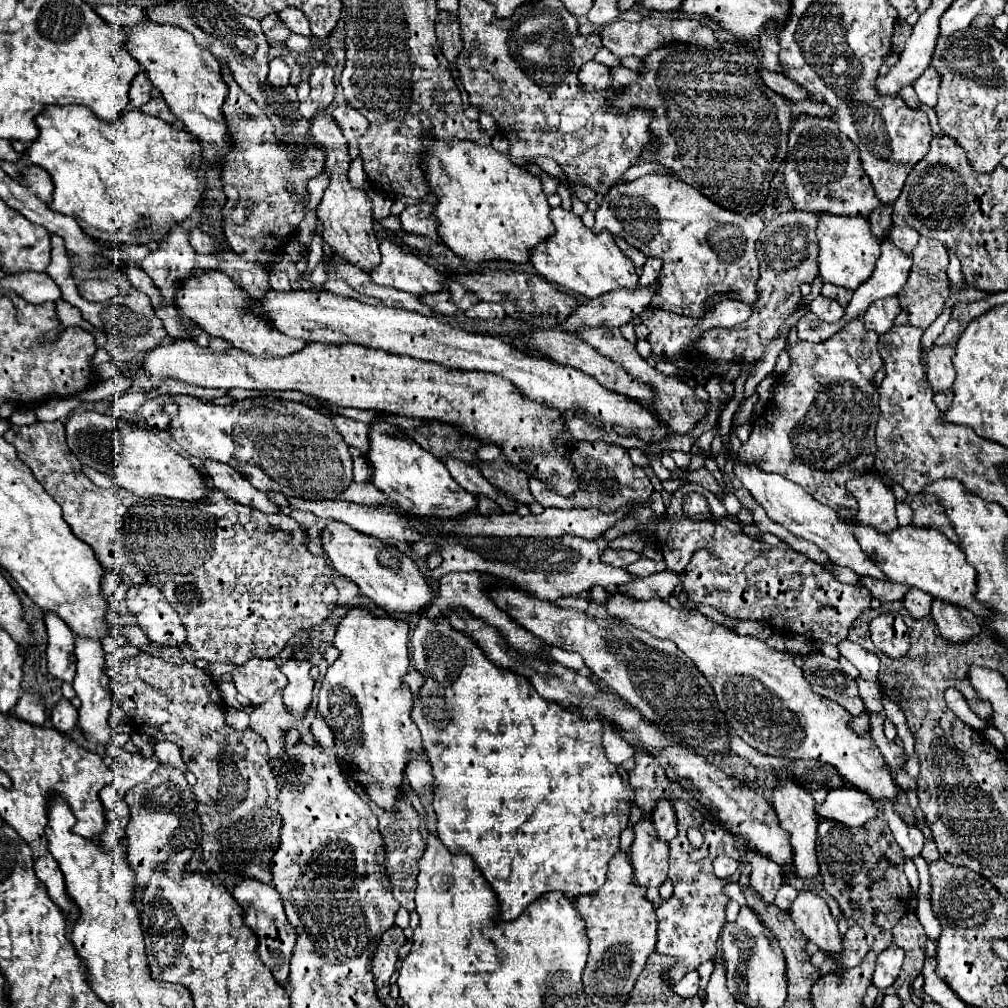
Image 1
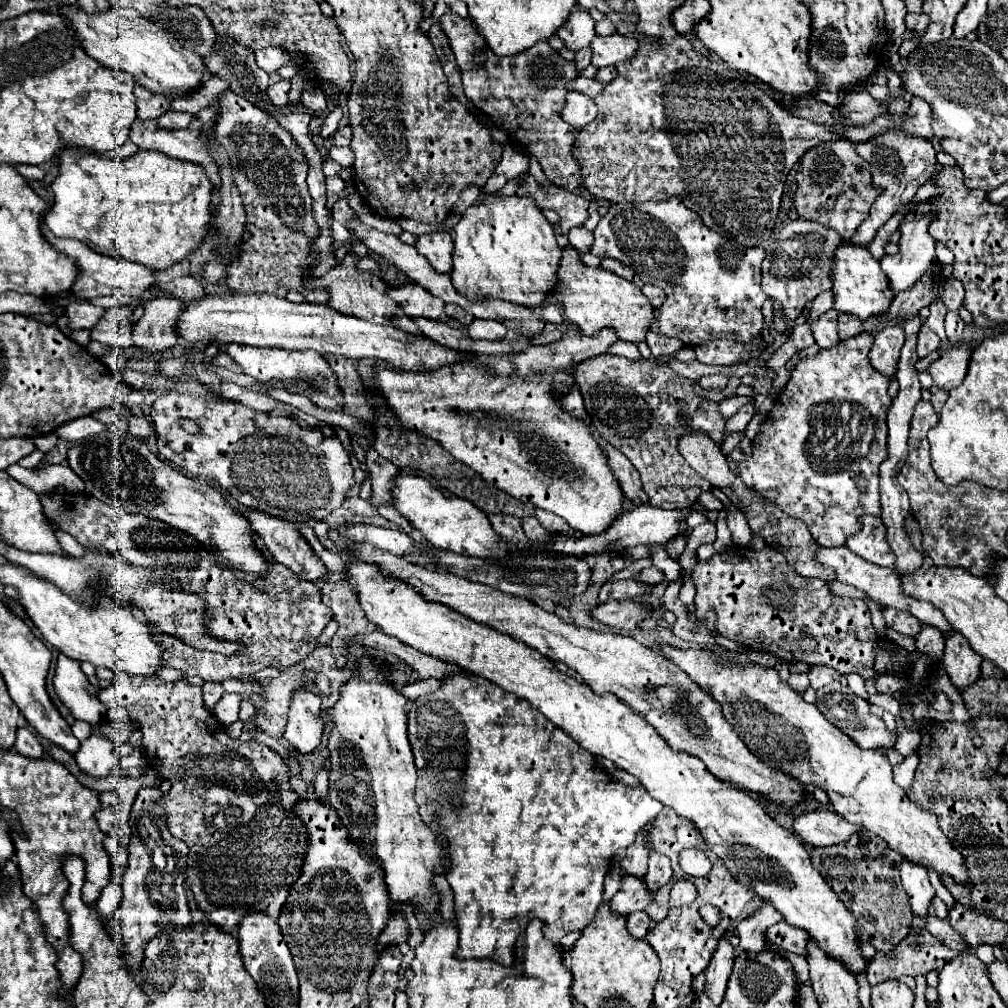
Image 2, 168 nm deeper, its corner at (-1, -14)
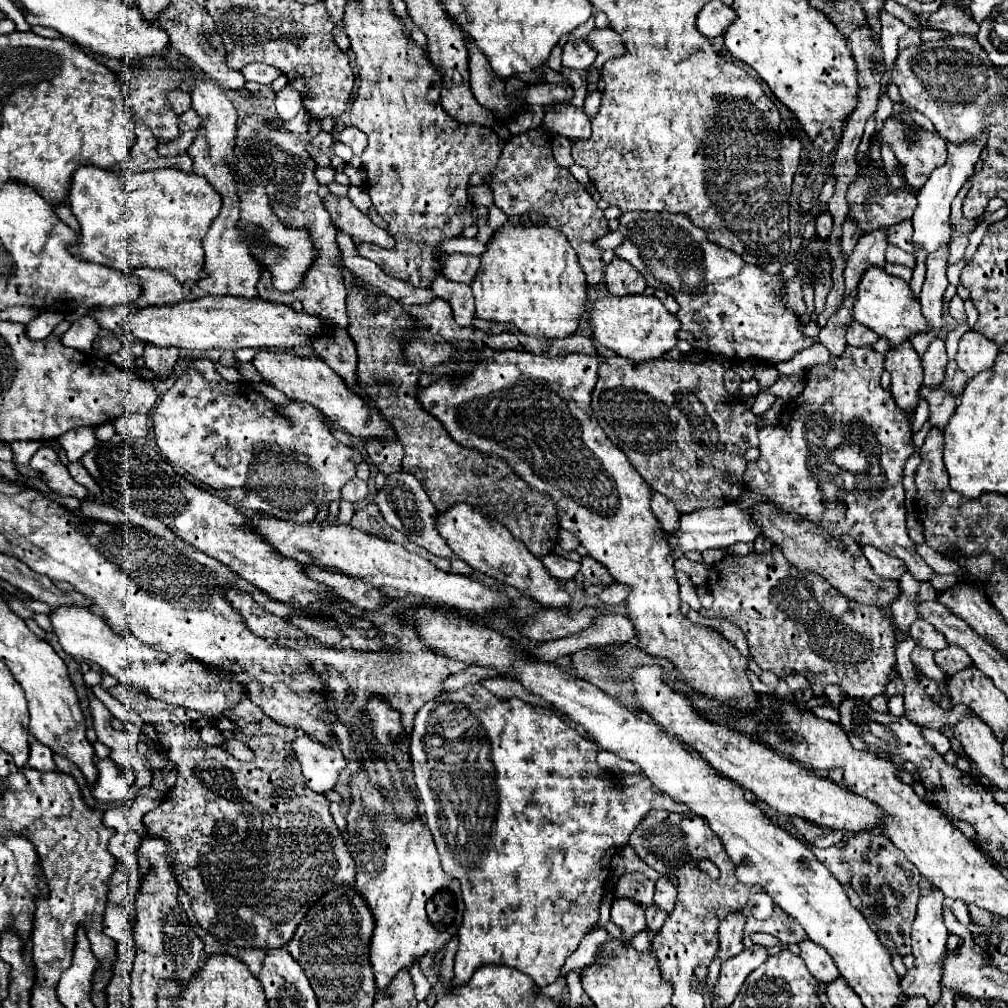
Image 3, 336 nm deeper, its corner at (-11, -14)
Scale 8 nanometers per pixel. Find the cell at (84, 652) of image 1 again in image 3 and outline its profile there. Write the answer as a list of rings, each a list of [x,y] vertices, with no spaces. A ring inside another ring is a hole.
[[[112,758],[96,762],[98,780],[92,784],[92,796],[100,802],[126,802],[134,798],[134,774],[122,770]]]

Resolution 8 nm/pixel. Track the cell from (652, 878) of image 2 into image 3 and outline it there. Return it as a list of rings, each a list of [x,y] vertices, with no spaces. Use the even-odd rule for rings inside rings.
[[[660,874],[656,880],[656,894],[654,894],[654,904],[666,912],[672,912],[674,902],[676,902],[676,886],[672,884],[672,874]]]

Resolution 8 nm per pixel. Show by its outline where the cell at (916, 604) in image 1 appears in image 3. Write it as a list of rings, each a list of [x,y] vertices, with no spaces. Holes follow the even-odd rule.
[[[946,646],[944,650],[936,650],[934,660],[946,674],[954,674],[972,664],[972,660],[966,656],[966,652],[958,646]]]

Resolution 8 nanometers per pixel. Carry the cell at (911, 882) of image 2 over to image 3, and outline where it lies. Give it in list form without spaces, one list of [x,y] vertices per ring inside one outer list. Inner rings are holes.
[[[934,888],[930,894],[920,896],[918,900],[918,912],[916,920],[912,924],[912,956],[916,958],[914,970],[910,970],[902,980],[902,990],[910,996],[926,996],[928,1004],[936,1004],[940,998],[940,962],[946,950],[946,938],[948,930],[942,922],[942,906],[944,906],[944,894]]]

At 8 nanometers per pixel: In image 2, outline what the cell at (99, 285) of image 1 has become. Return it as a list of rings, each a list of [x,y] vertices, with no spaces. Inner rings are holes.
[[[72,302],[66,306],[66,316],[68,316],[68,328],[70,332],[76,330],[92,330],[94,324],[104,316],[104,308],[92,306],[88,302]]]

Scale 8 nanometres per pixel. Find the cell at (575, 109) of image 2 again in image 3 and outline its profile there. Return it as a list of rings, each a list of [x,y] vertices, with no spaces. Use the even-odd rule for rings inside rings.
[[[560,104],[558,108],[548,110],[544,114],[544,126],[570,140],[586,140],[592,134],[592,118],[584,112],[584,108],[572,104]]]

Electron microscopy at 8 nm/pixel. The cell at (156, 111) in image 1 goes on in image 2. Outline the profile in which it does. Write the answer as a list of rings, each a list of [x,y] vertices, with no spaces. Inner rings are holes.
[[[170,110],[170,112],[166,112],[164,116],[158,118],[158,124],[162,128],[166,128],[166,130],[182,130],[182,128],[188,128],[192,118],[194,116],[188,114],[188,112],[174,112],[174,110]]]

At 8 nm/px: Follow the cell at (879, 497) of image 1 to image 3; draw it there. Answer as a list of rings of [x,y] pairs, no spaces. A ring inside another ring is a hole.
[[[862,546],[862,552],[864,556],[868,558],[872,570],[882,576],[882,578],[892,578],[892,580],[898,580],[902,576],[902,572],[906,570],[904,562],[898,560],[898,558],[892,558],[888,556],[886,552],[880,552],[878,548],[874,546]]]

